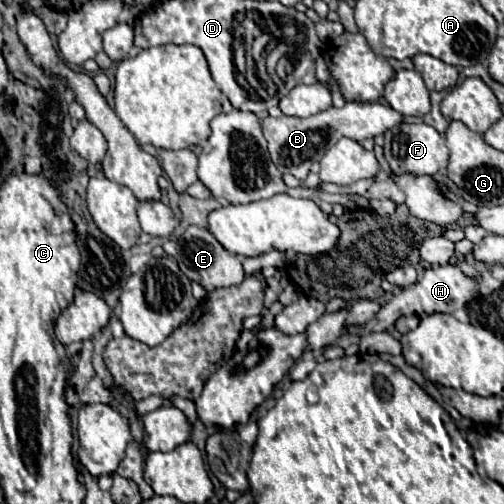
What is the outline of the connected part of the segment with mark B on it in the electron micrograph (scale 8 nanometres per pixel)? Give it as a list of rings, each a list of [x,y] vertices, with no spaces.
[[[347,101],[343,107],[331,107],[325,109],[313,117],[299,119],[299,117],[267,117],[263,121],[263,135],[269,141],[269,153],[275,163],[275,167],[281,173],[291,173],[299,181],[305,181],[309,175],[311,163],[319,161],[323,153],[333,147],[341,137],[349,137],[357,143],[363,139],[383,135],[387,129],[399,125],[403,121],[403,115],[391,109],[389,105],[381,103],[357,103],[357,101]]]

